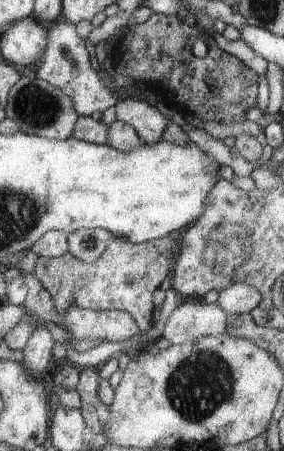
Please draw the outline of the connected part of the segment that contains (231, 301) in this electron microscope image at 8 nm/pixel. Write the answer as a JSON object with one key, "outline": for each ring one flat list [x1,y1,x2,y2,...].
{"outline":[[241,282,232,284,231,287,219,292,217,304,228,314,243,315,251,313,261,305,262,301,264,301,264,296,261,296,261,292,257,288]]}

